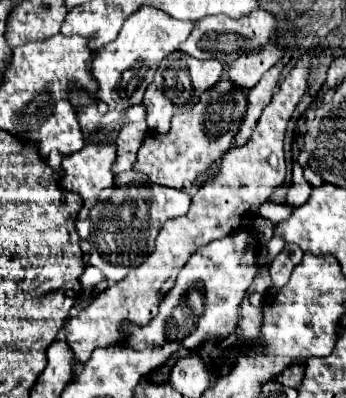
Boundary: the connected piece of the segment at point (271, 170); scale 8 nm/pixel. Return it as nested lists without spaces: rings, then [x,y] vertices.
[[[314,51],[304,53],[300,57],[296,67],[282,81],[280,91],[272,97],[270,105],[264,109],[260,121],[254,127],[250,141],[244,147],[232,149],[222,157],[218,175],[212,181],[208,181],[206,185],[202,185],[192,195],[190,211],[182,217],[168,219],[164,223],[164,227],[160,229],[160,233],[156,237],[156,247],[154,247],[152,255],[148,255],[142,265],[132,267],[122,281],[104,289],[86,309],[72,309],[70,311],[64,331],[66,331],[66,343],[74,353],[72,381],[76,379],[78,369],[84,363],[88,363],[94,349],[114,345],[116,339],[124,341],[124,329],[120,329],[120,325],[124,325],[124,321],[128,321],[132,325],[148,325],[148,321],[152,321],[152,317],[156,317],[158,305],[160,305],[164,293],[168,293],[168,289],[172,289],[180,269],[186,265],[186,261],[192,253],[196,253],[200,247],[208,245],[210,241],[222,239],[222,237],[234,233],[236,229],[248,225],[256,217],[260,205],[284,183],[284,175],[286,175],[284,149],[282,149],[284,131],[286,131],[286,123],[290,121],[290,117],[294,113],[294,107],[298,105],[300,97],[308,89],[306,77],[308,77],[308,67],[310,67],[312,59],[316,59]]]

